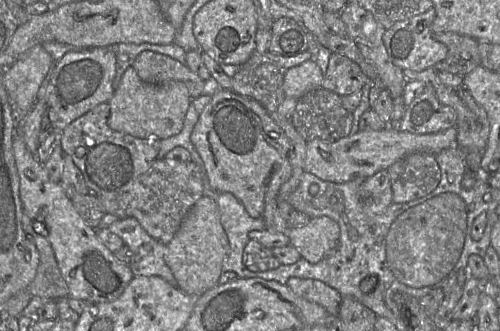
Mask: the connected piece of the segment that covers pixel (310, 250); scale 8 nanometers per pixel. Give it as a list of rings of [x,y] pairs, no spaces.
[[[314,217],[301,227],[288,230],[290,243],[301,257],[316,264],[327,257],[337,246],[340,228],[336,221],[327,217]]]

